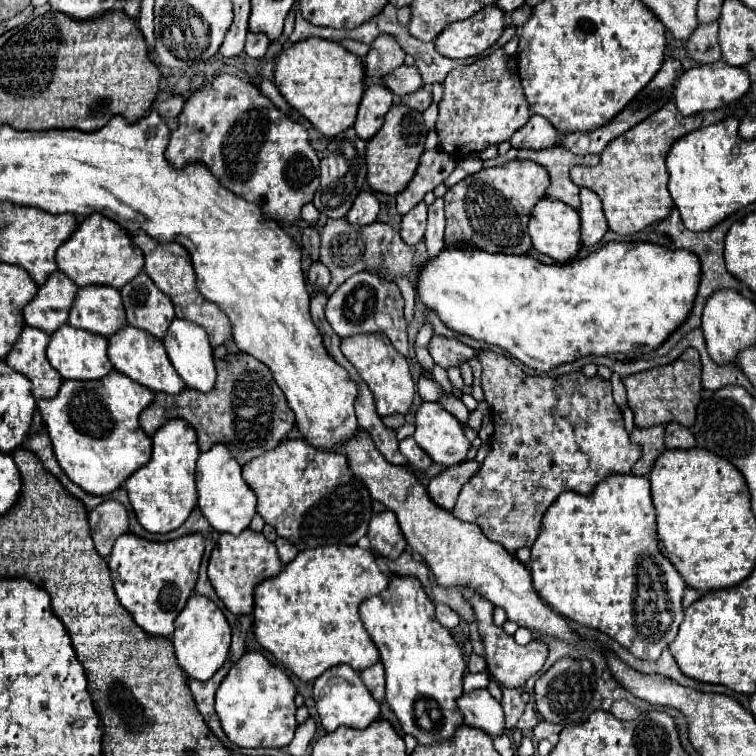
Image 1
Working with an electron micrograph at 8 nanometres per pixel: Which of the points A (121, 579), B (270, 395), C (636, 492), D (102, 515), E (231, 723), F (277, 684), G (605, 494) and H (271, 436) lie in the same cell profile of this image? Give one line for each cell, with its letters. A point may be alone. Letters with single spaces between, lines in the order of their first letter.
A
B H
C G
D
E F

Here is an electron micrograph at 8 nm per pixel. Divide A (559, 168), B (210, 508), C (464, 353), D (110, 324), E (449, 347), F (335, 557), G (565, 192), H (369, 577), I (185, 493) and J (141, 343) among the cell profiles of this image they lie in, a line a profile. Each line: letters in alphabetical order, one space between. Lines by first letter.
A G
B
C E
D
F H
I
J

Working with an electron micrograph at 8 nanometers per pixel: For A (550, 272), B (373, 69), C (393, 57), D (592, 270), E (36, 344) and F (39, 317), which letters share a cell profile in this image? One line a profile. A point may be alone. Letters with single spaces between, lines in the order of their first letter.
A D
B C
E
F

